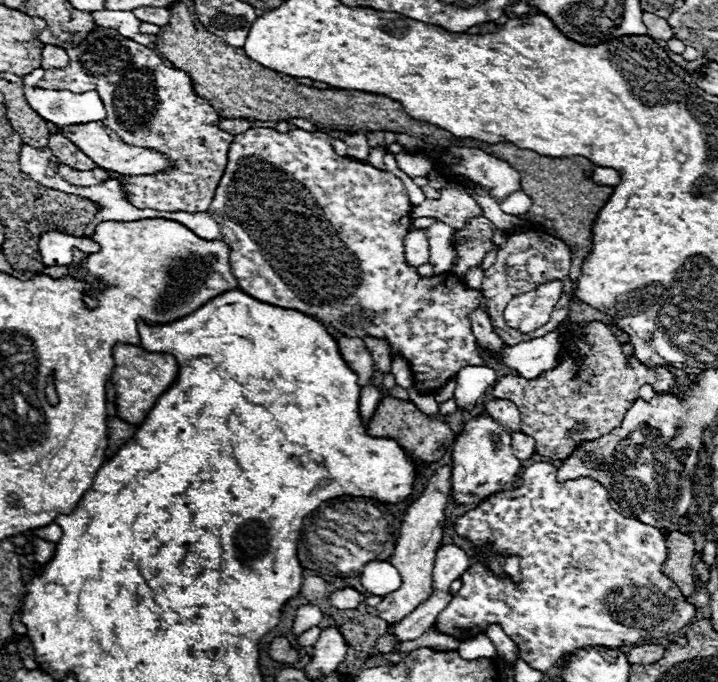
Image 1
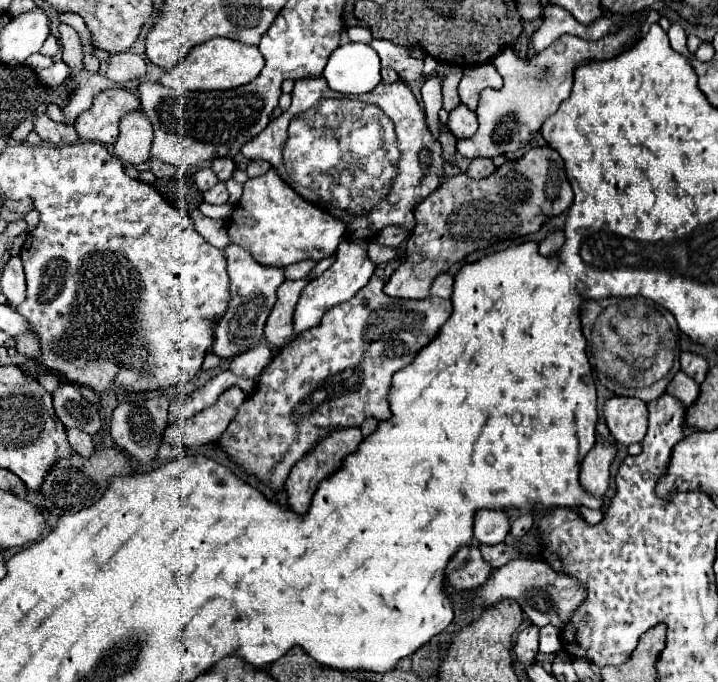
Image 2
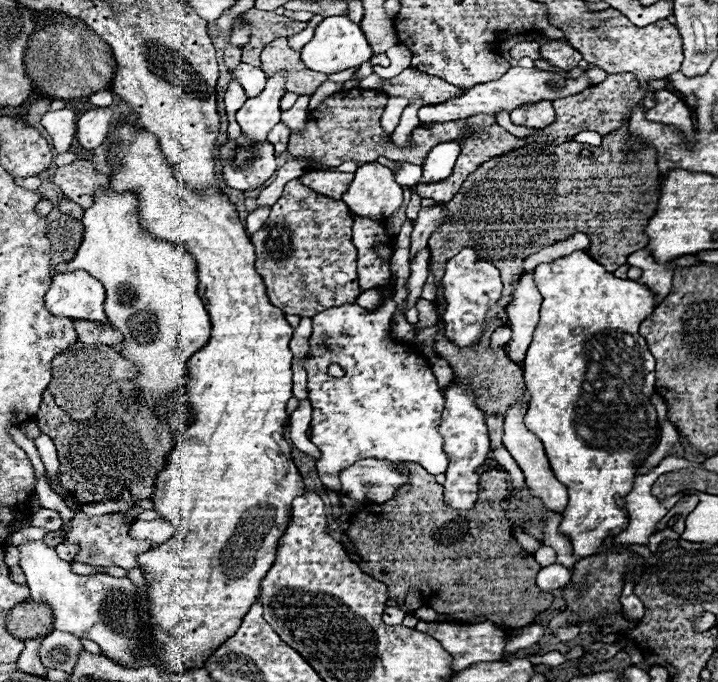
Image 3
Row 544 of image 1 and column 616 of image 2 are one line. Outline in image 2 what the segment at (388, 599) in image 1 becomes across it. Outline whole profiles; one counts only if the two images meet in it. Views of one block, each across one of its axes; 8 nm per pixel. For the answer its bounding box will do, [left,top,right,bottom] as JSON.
[604,396,648,444]

